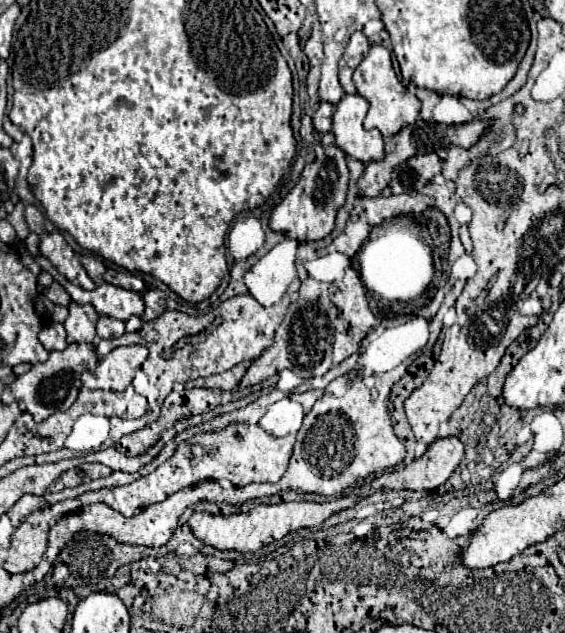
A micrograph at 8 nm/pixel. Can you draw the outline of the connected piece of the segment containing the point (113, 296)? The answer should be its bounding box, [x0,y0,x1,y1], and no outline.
[38,258,144,322]

